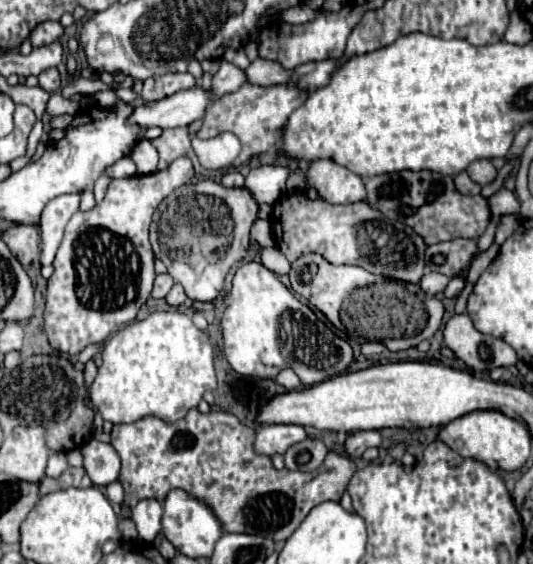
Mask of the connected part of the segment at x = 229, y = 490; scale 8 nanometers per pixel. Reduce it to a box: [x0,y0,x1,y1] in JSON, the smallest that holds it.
[112,409,356,543]

